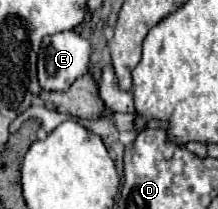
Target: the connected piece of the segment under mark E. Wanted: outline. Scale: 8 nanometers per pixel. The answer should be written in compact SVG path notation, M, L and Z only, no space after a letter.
M73 30L47 36L41 44L37 74L43 90L63 92L89 70L89 42Z

